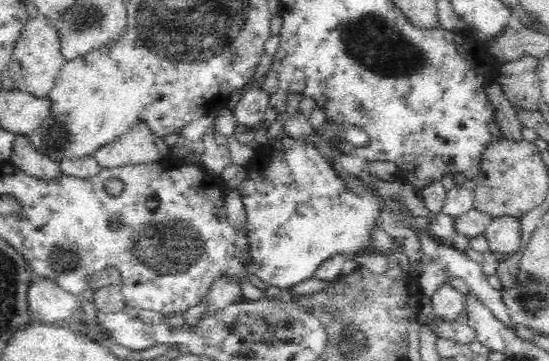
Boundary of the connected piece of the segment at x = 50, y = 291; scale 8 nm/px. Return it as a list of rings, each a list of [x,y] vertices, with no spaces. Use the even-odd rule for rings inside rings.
[[[33,274],[28,288],[28,307],[33,322],[70,325],[72,313],[81,305],[79,296],[68,293],[48,276]]]

